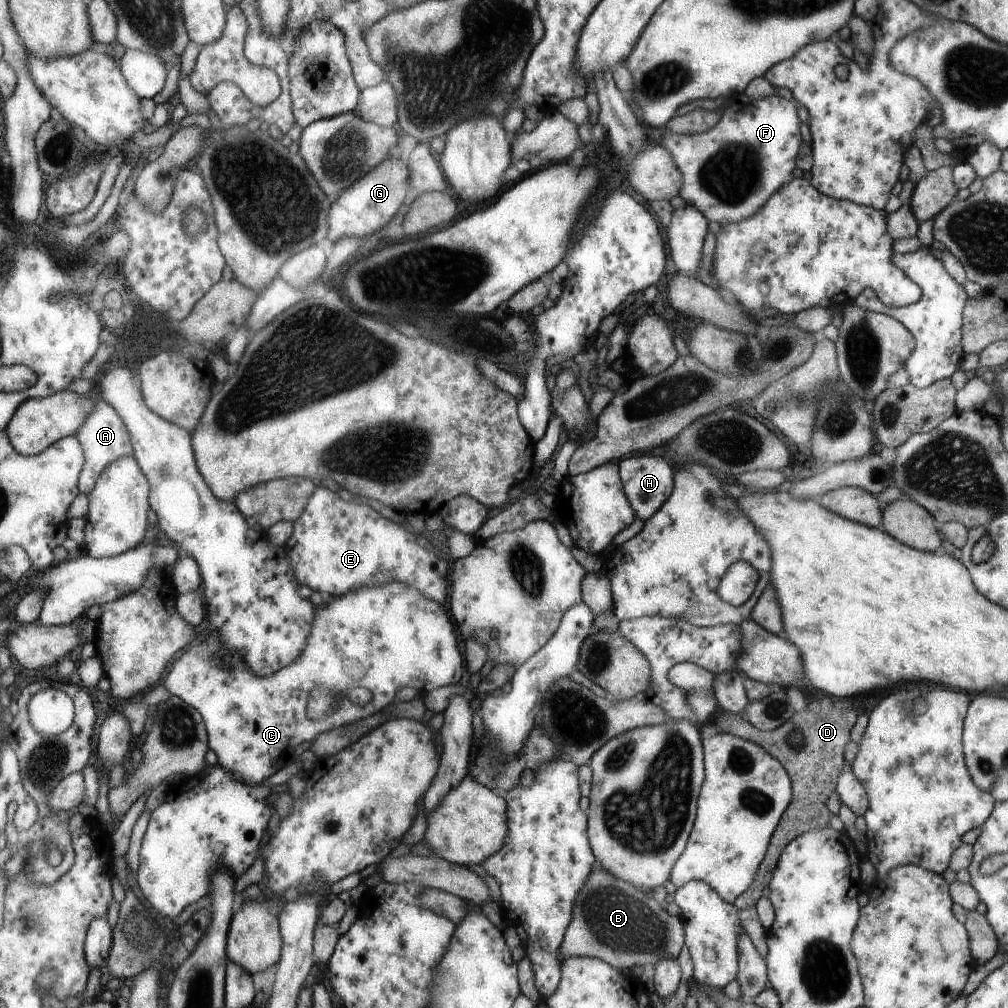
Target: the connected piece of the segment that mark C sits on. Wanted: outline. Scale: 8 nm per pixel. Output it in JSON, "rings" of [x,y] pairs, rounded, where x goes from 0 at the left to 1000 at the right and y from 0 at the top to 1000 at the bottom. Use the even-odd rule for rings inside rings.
{"rings":[[[394,576],[384,577],[381,580],[373,582],[360,582],[350,586],[346,586],[339,592],[332,592],[324,594],[322,601],[313,602],[313,614],[312,615],[311,625],[307,630],[305,641],[302,643],[301,649],[286,662],[280,663],[277,667],[266,672],[255,672],[250,666],[246,664],[238,650],[231,649],[218,636],[218,631],[215,626],[209,627],[205,634],[199,639],[193,640],[188,645],[184,646],[171,659],[166,671],[162,673],[163,680],[171,689],[176,689],[182,692],[184,696],[192,700],[200,709],[207,727],[208,742],[215,748],[215,758],[222,760],[225,765],[230,765],[233,769],[238,769],[243,776],[248,779],[257,779],[261,774],[269,772],[271,768],[275,768],[279,762],[283,762],[286,758],[291,757],[295,752],[291,750],[291,744],[301,738],[301,736],[311,736],[312,732],[317,730],[318,727],[345,719],[347,716],[352,716],[357,712],[378,706],[382,702],[382,698],[386,698],[393,690],[394,684],[398,682],[406,682],[419,689],[427,685],[438,682],[441,680],[453,680],[457,669],[459,669],[459,653],[457,647],[453,643],[453,631],[451,631],[451,623],[447,613],[441,609],[441,605],[438,603],[438,599],[419,590],[412,582],[405,582]],[[321,682],[329,686],[329,690],[336,692],[335,700],[339,704],[337,709],[322,710],[312,713],[306,708],[306,698],[309,692],[310,686]],[[352,682],[362,682],[368,685],[371,688],[370,694],[362,700],[352,699],[351,696],[343,689],[346,684]]]}

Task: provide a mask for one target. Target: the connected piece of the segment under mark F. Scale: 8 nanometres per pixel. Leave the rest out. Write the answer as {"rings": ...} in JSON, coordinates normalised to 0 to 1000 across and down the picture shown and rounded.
{"rings":[[[735,91],[723,93],[718,101],[713,119],[703,129],[677,134],[660,129],[656,137],[656,145],[667,153],[678,177],[674,194],[682,203],[689,205],[705,226],[743,216],[771,188],[785,180],[785,169],[790,167],[790,153],[796,142],[791,100],[782,100],[769,94],[745,99]]]}

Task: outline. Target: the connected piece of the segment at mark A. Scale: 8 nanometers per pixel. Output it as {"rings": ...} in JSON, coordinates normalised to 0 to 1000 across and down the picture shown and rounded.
{"rings":[[[94,386],[92,390],[95,399],[92,409],[86,414],[84,421],[77,427],[76,435],[83,442],[85,450],[85,459],[79,472],[79,488],[88,492],[95,484],[98,473],[103,466],[120,453],[133,452],[133,442],[131,439],[131,431],[128,429],[126,421],[119,411],[116,411],[112,402],[101,395],[101,388]]]}

